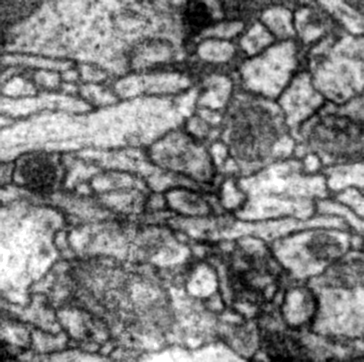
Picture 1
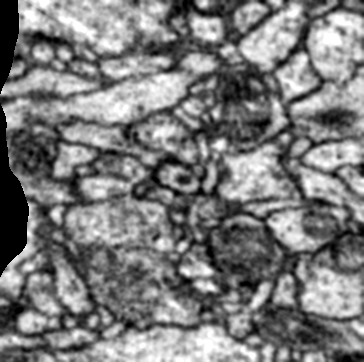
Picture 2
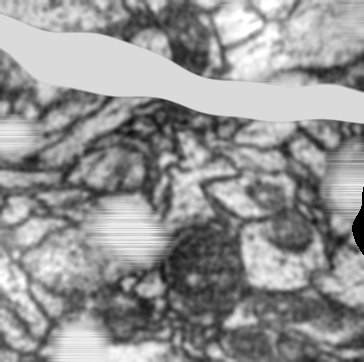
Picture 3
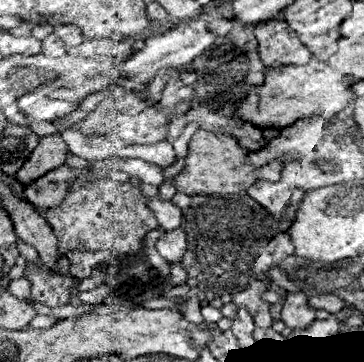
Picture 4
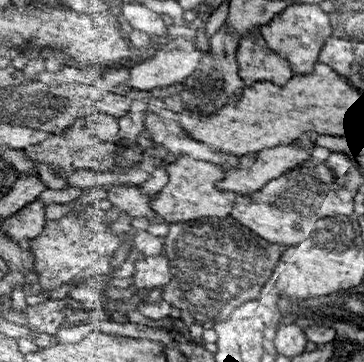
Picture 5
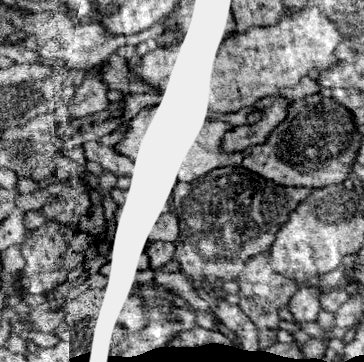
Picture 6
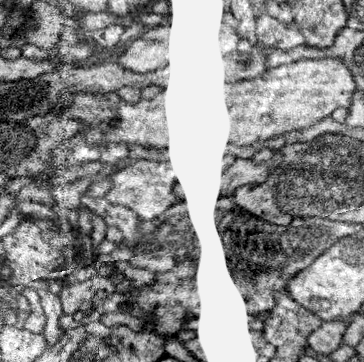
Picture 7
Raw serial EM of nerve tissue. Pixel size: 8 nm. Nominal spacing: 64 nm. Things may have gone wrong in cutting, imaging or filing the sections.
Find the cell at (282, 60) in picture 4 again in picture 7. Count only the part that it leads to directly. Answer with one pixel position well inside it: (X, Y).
(270, 33)

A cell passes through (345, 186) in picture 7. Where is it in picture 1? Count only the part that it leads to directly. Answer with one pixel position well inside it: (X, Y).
(302, 255)

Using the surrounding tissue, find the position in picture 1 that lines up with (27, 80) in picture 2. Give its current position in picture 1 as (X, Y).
(33, 101)

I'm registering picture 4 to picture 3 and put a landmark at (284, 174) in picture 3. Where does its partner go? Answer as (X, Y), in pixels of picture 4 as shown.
(343, 143)

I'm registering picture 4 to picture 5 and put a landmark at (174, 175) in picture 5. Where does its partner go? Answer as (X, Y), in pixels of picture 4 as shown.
(191, 150)

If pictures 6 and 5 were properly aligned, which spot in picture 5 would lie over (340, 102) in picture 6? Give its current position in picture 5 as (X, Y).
(339, 162)

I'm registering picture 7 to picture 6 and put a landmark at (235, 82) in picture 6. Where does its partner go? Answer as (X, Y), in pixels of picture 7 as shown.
(257, 117)

